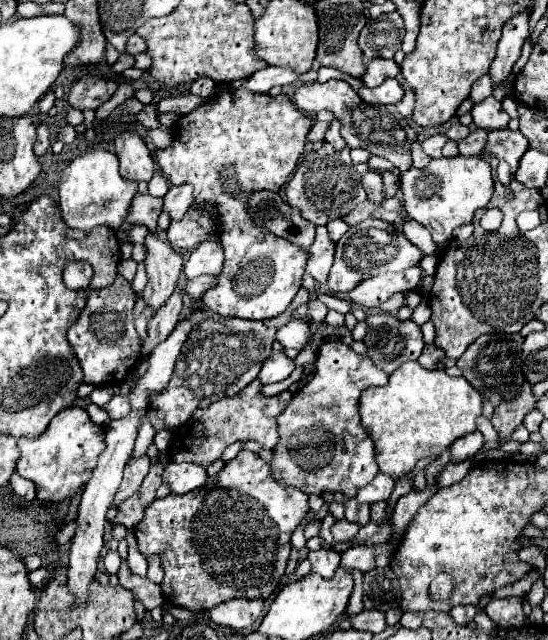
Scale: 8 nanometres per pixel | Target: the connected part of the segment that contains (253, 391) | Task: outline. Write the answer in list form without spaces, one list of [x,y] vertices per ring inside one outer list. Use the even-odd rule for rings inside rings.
[[[254,380],[250,382],[250,386],[246,386],[246,390],[240,390],[236,396],[226,396],[206,410],[196,410],[194,418],[182,424],[172,436],[170,448],[166,450],[170,462],[196,462],[206,468],[222,456],[228,444],[238,440],[256,440],[262,444],[262,448],[272,450],[280,440],[276,418],[290,404],[292,392],[286,390],[278,396],[266,398],[260,394],[260,386],[262,384]]]

